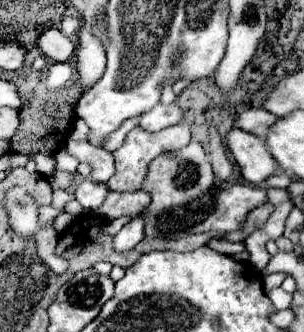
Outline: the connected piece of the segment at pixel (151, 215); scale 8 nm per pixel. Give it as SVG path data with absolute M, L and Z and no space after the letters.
M190 142L180 150L172 150L152 160L142 190L152 196L150 206L142 212L146 238L162 236L178 240L184 238L184 234L214 232L214 238L222 240L224 234L238 230L254 208L268 202L266 188L216 180L200 142Z

